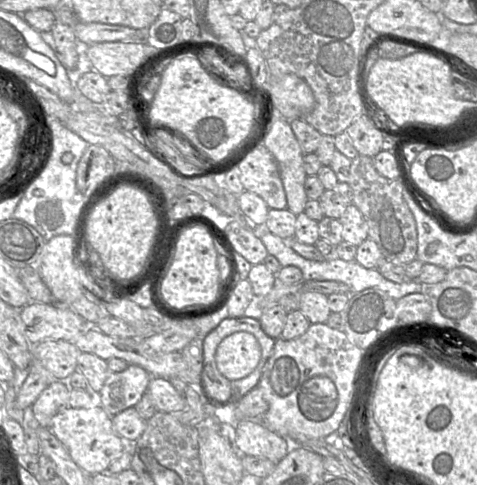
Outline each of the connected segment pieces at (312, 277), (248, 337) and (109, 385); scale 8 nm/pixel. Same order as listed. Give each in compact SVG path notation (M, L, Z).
M264 225L247 226L249 231L252 231L261 239L265 245L268 254L276 257L282 267L295 266L302 271L304 281L337 281L344 283L350 287L351 293L358 293L368 288L378 288L388 293L392 298L398 300L405 295L412 293L425 292L425 286L418 281L406 283L394 283L384 278L377 269L367 269L361 266L356 261L347 262L339 258L325 258L315 245L303 244L295 239L281 239L272 234Z
M236 332L220 342L215 362L224 377L236 381L250 375L258 366L261 356L261 346L253 334Z
M138 365L110 373L99 391L99 405L110 415L134 407L147 392L152 376Z

